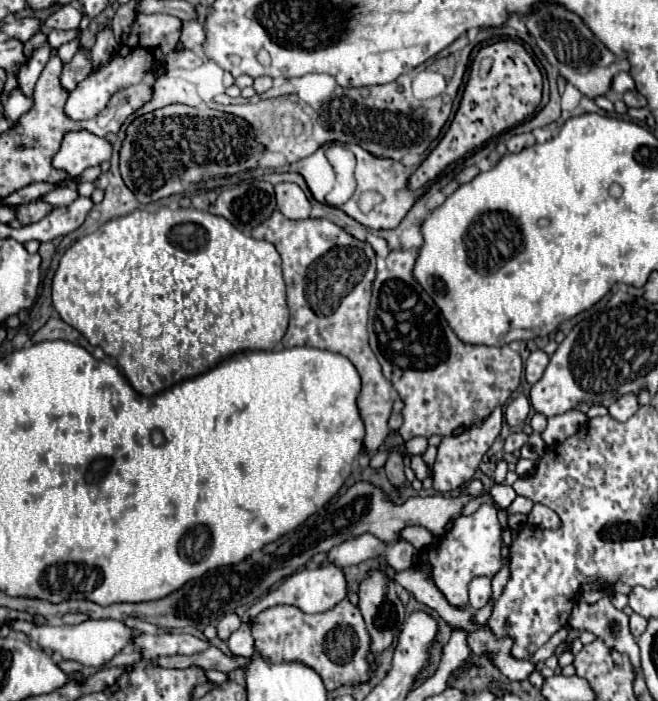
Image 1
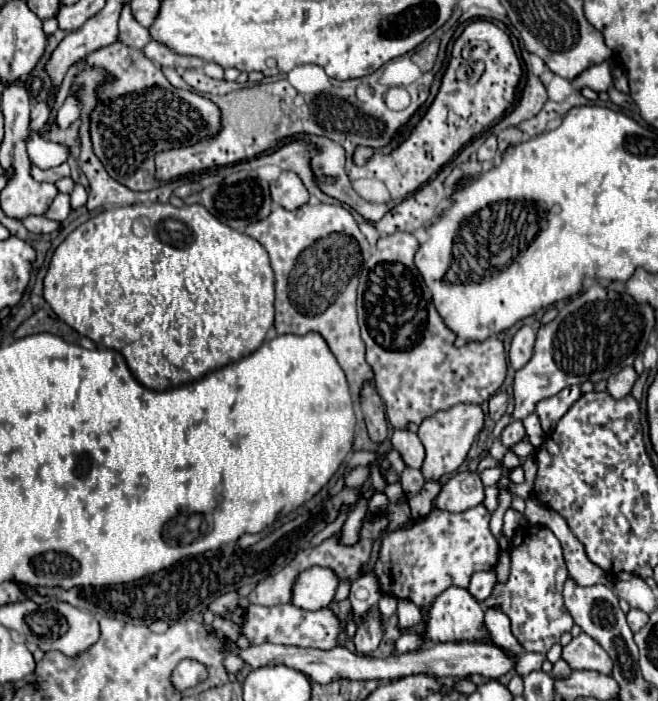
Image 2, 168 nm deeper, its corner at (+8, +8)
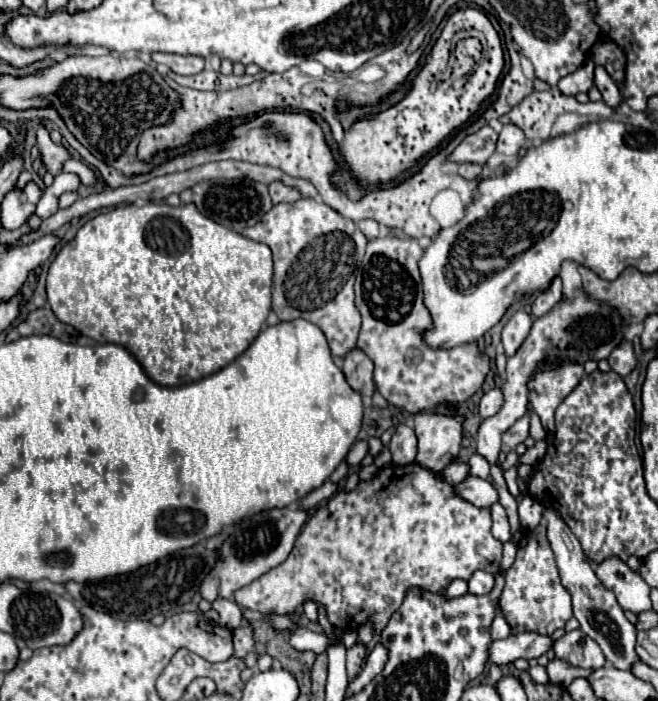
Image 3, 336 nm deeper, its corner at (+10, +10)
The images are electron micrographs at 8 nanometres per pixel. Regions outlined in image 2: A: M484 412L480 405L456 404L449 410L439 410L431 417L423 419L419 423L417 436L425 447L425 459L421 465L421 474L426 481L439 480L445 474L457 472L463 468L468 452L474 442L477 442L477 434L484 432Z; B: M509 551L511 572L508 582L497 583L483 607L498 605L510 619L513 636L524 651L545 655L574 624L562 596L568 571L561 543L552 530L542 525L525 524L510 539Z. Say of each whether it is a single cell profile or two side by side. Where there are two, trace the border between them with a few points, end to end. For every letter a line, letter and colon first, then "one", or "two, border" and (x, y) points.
A: one
B: one

